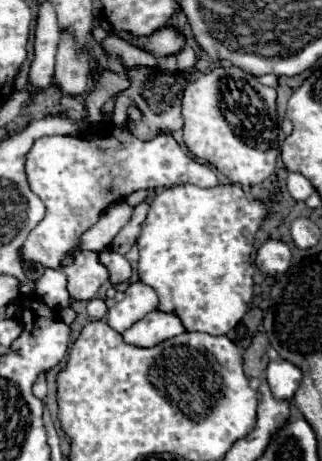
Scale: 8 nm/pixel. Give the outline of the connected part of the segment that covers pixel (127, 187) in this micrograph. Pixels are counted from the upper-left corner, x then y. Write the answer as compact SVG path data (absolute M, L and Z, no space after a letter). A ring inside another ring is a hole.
M113 128L109 138L103 134L89 134L87 138L43 136L27 154L27 176L31 190L47 206L45 218L31 230L21 254L25 260L39 262L47 268L57 268L67 274L69 294L75 300L93 298L103 282L107 282L107 268L99 266L95 252L75 254L75 264L63 268L63 256L79 242L79 236L91 228L99 216L127 194L147 188L171 188L177 184L195 184L199 188L217 186L215 172L191 158L169 134L157 136L151 142L137 140L127 130Z

